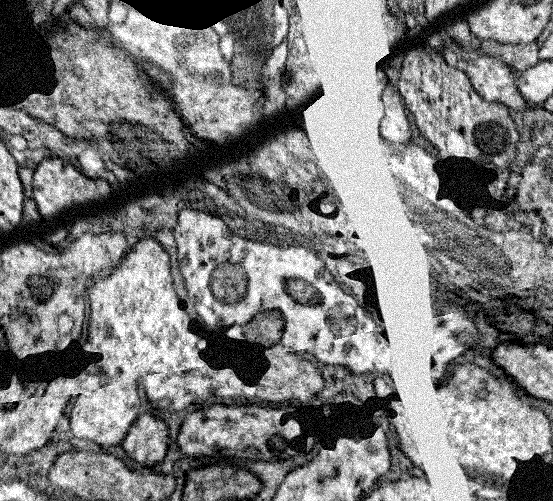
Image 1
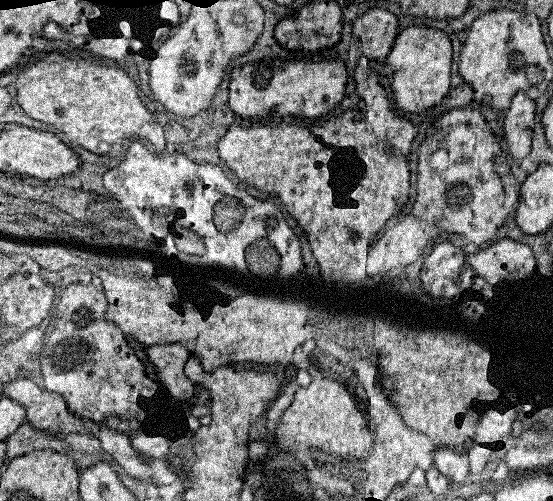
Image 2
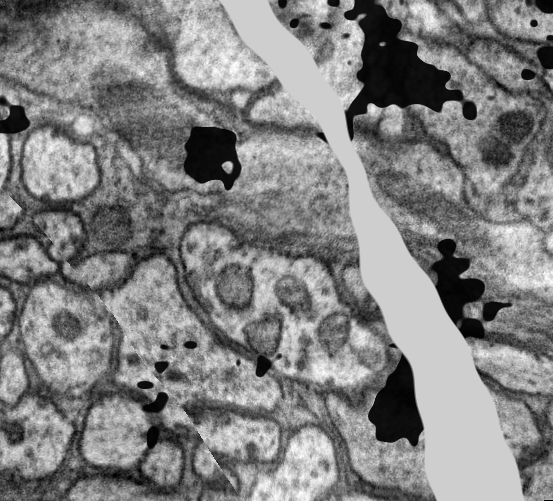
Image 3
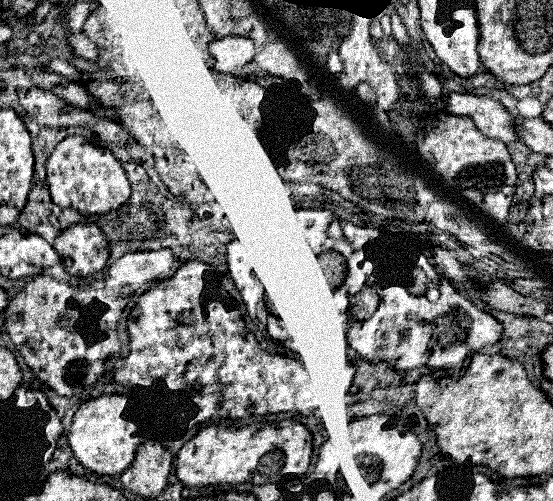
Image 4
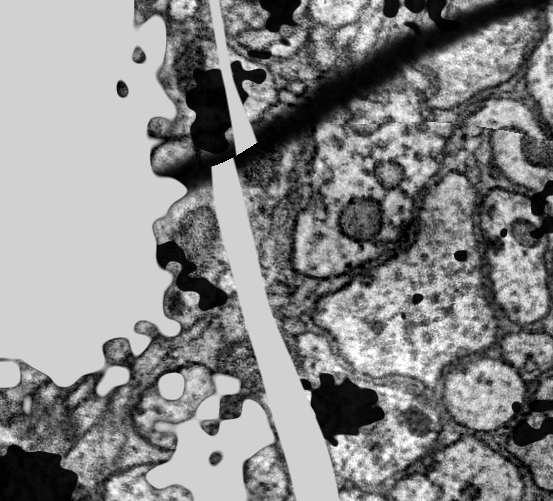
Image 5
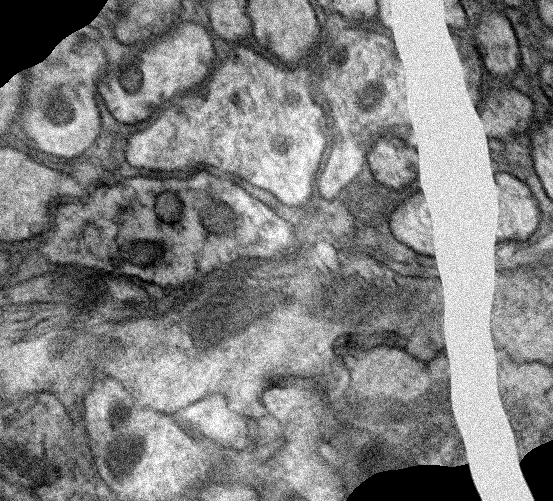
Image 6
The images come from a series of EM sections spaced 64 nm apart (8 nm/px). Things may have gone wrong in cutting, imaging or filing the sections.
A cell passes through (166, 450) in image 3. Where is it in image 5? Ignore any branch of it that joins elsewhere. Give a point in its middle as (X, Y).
(518, 348)

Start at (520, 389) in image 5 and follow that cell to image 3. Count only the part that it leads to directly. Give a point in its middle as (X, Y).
(119, 431)

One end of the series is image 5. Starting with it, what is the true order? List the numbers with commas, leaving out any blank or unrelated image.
5, 4, 6, 2, 1, 3

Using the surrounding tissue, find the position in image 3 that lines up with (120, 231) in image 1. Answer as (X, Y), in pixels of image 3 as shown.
(130, 250)

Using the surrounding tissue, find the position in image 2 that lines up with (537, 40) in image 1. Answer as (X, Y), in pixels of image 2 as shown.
(11, 459)

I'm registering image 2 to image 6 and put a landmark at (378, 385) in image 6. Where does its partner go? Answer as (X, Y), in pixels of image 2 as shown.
(315, 417)

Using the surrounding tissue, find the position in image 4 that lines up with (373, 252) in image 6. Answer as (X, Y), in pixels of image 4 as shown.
(161, 187)

